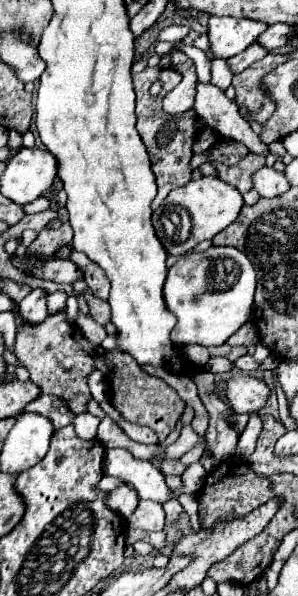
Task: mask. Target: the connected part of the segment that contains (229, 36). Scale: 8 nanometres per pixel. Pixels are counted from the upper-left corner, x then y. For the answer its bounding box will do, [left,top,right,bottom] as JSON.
[208,17,266,59]

